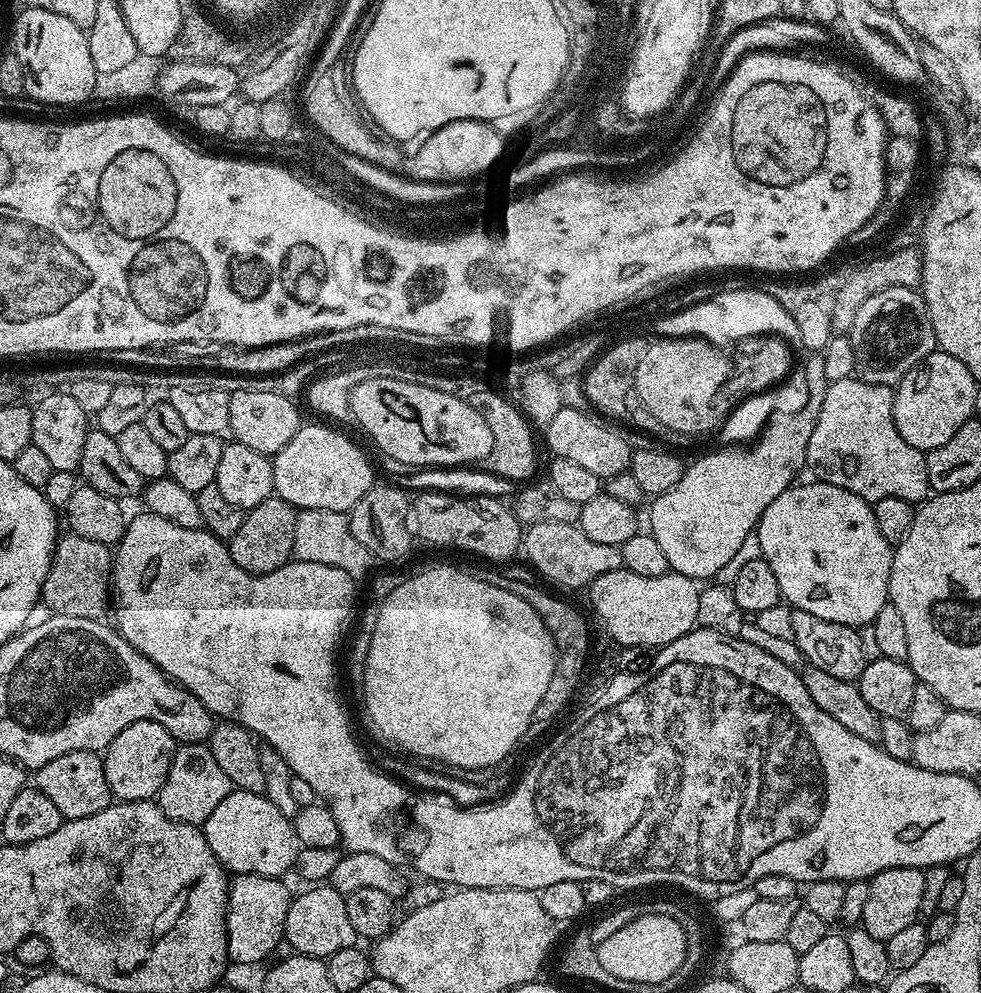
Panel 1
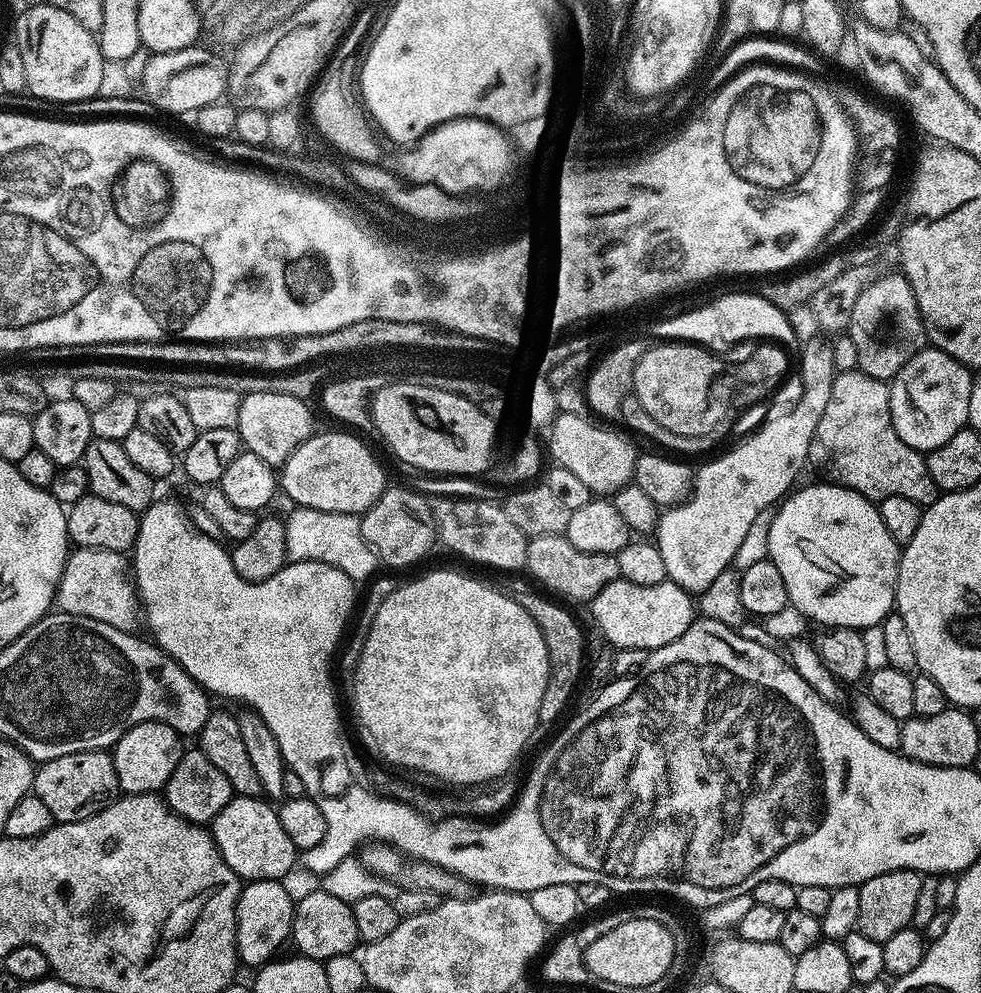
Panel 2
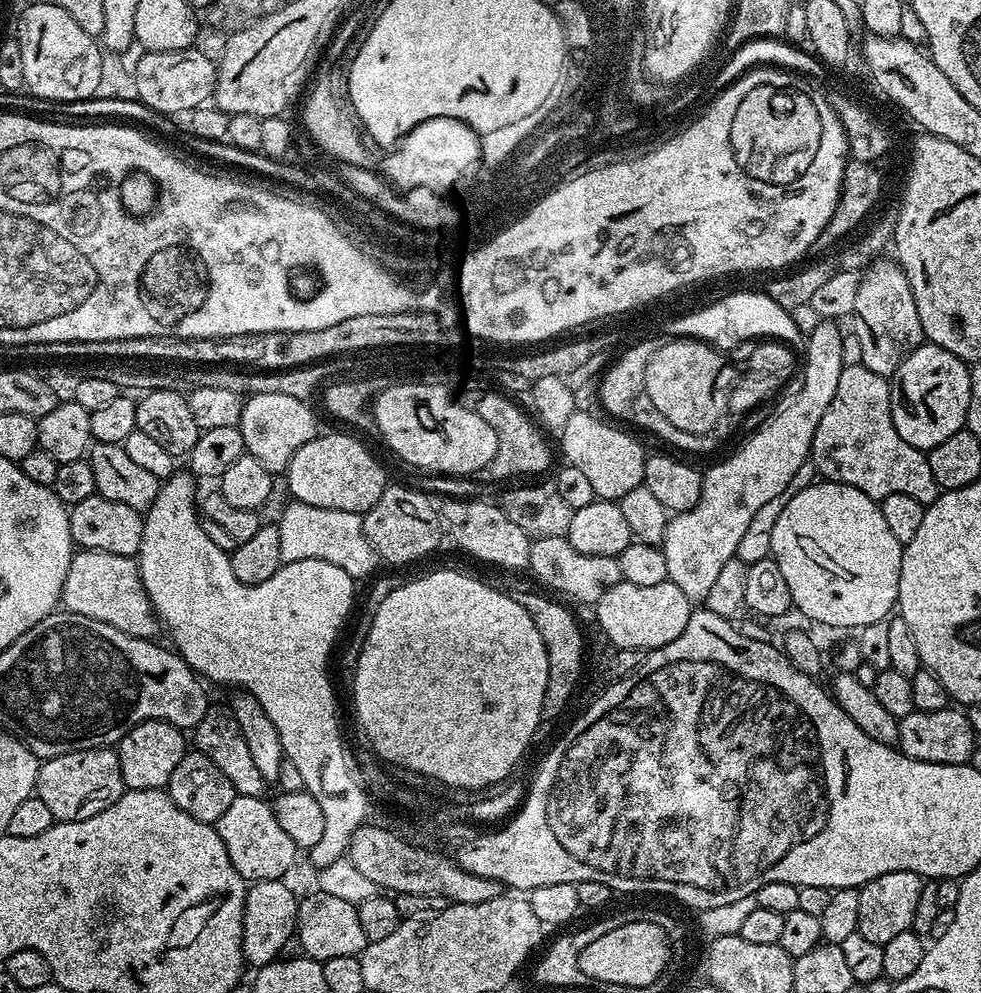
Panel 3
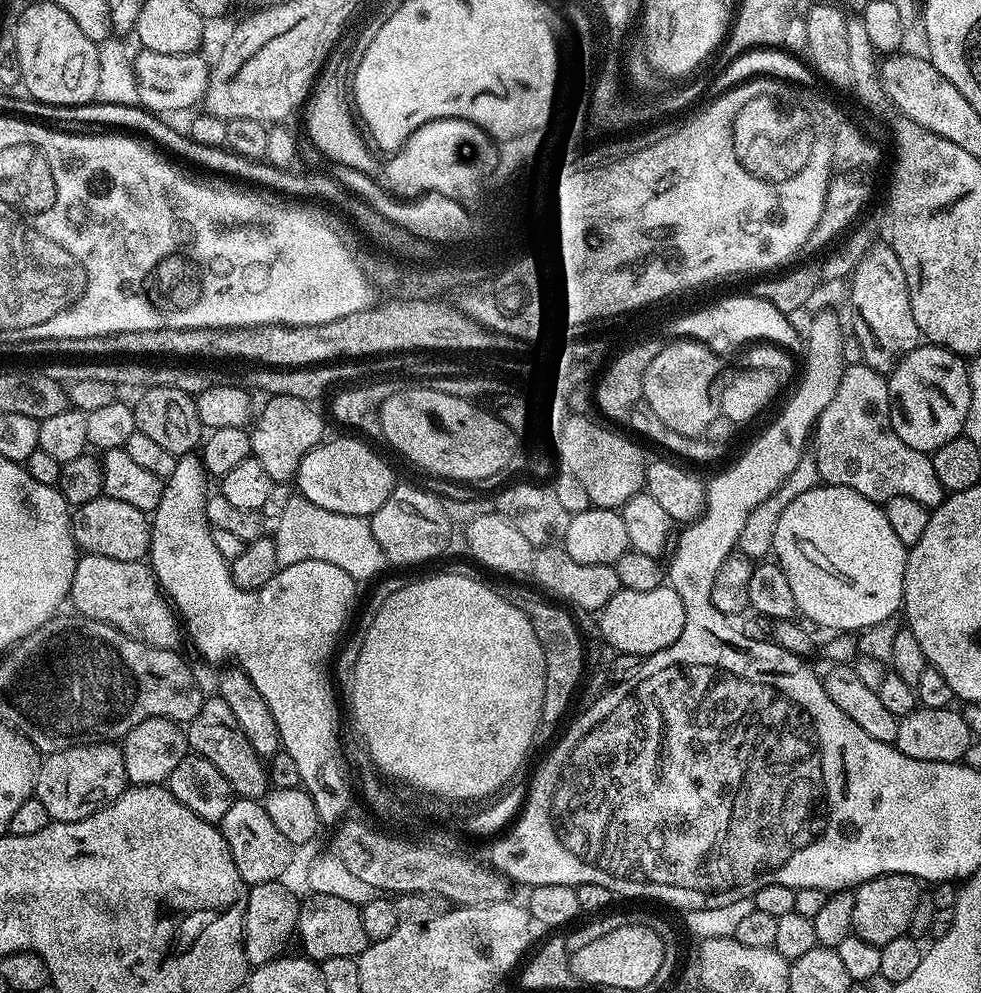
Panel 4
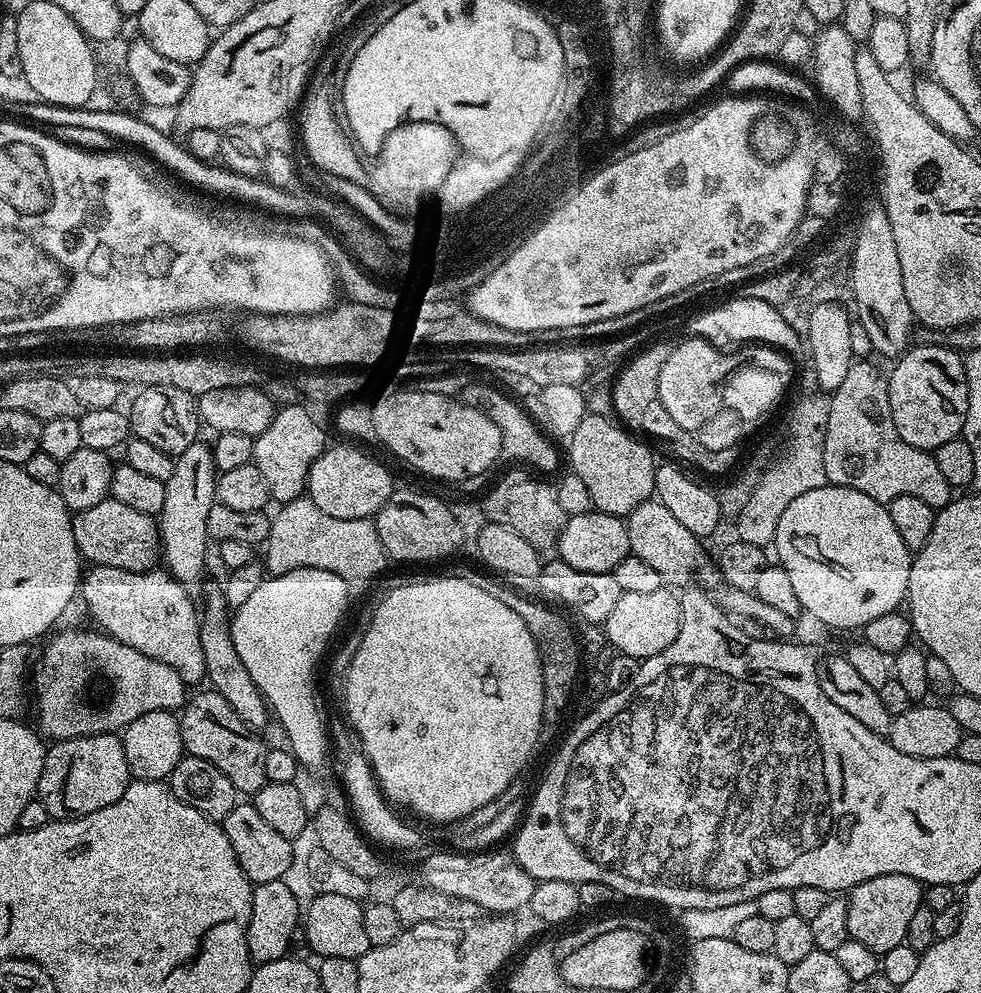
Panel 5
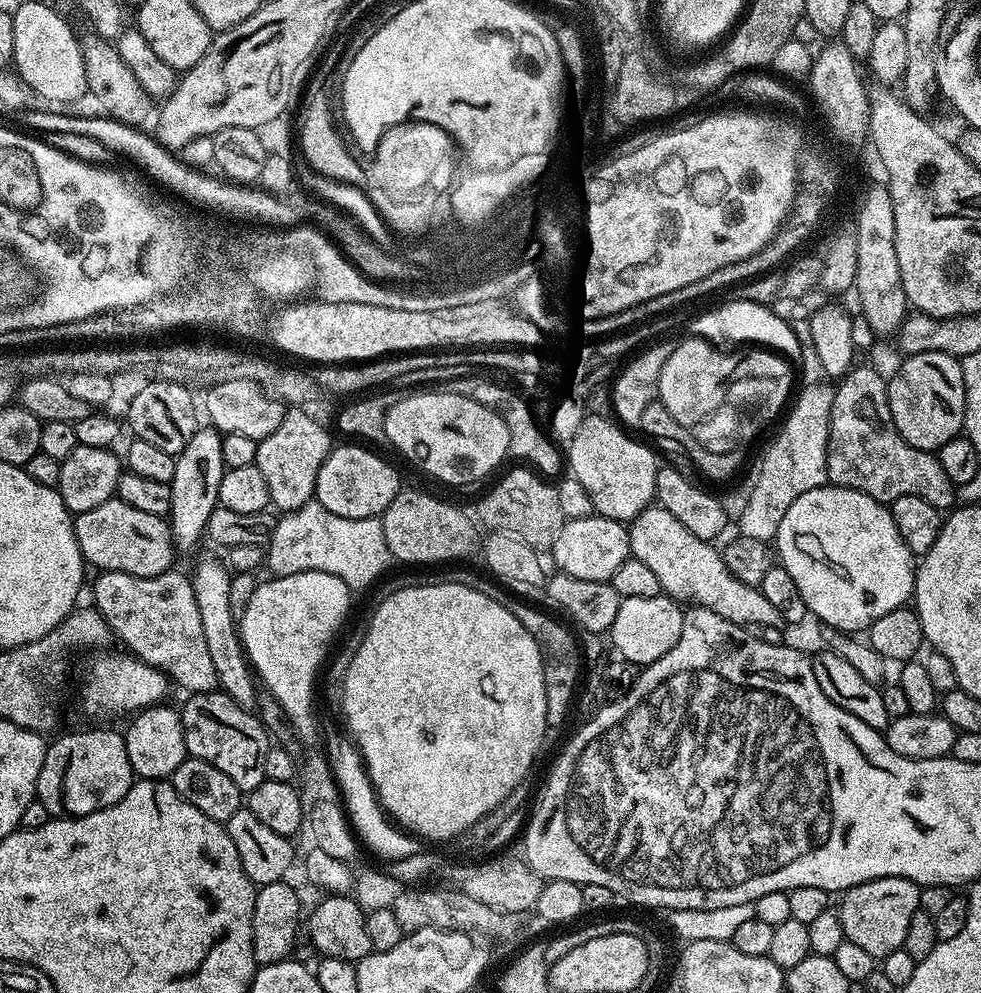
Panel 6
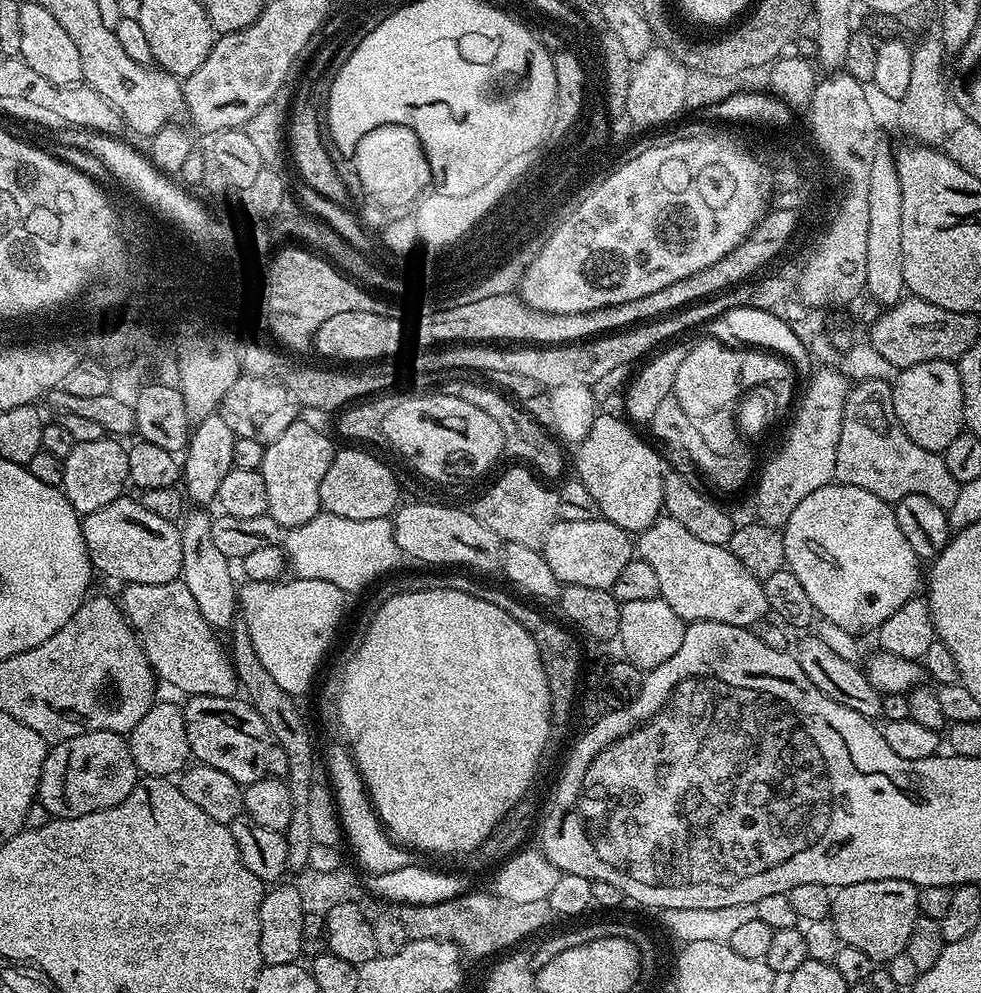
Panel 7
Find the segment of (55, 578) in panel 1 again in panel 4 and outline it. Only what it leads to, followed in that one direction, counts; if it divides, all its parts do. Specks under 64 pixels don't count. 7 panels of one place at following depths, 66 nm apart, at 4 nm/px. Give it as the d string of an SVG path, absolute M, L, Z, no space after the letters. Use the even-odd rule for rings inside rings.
M81 555L76 561L70 604L79 615L114 626L120 632L155 648L179 649L182 624L164 595L160 581L144 560L118 562L114 558Z

